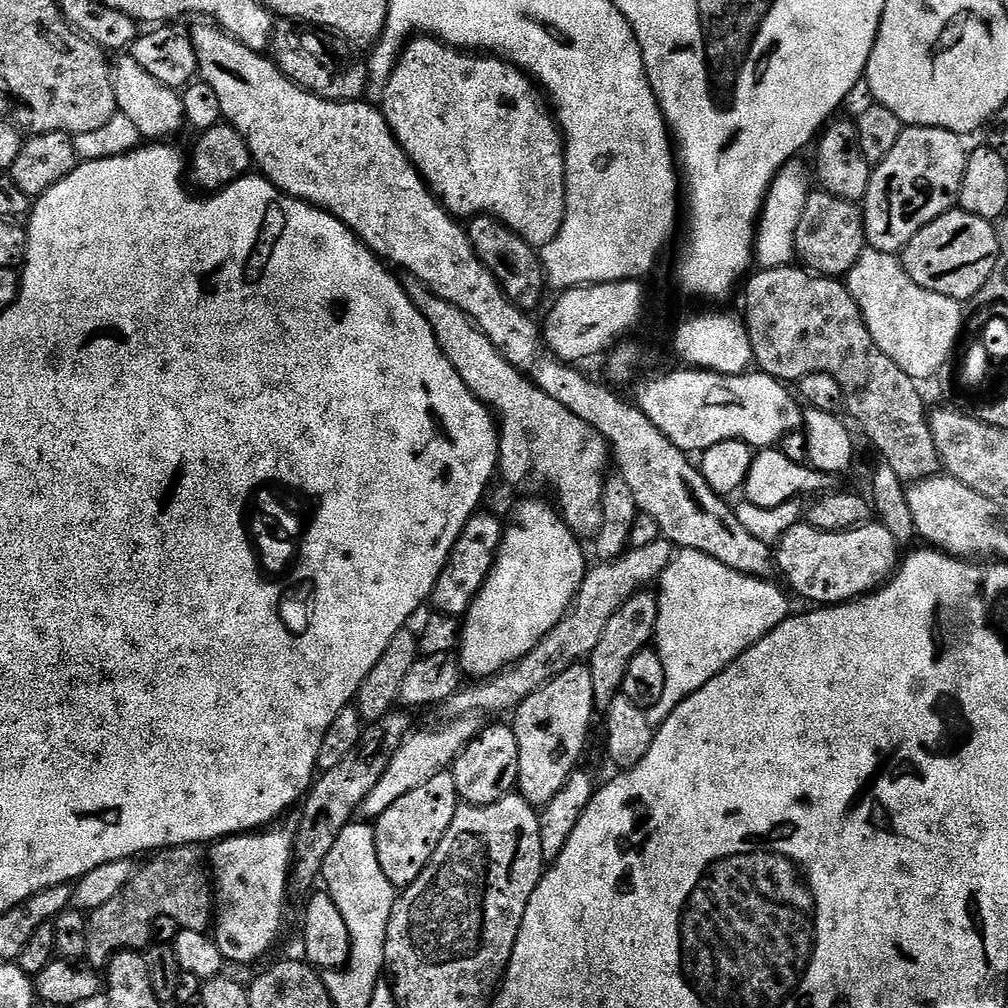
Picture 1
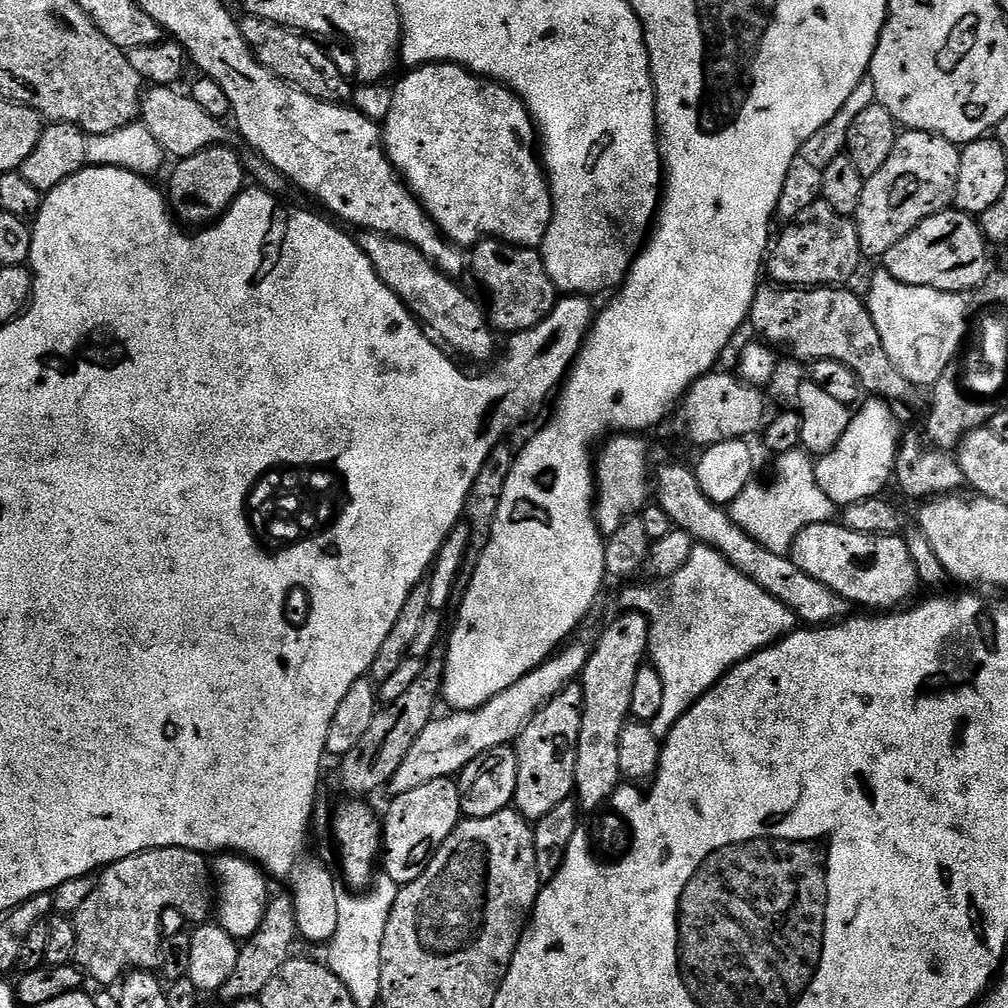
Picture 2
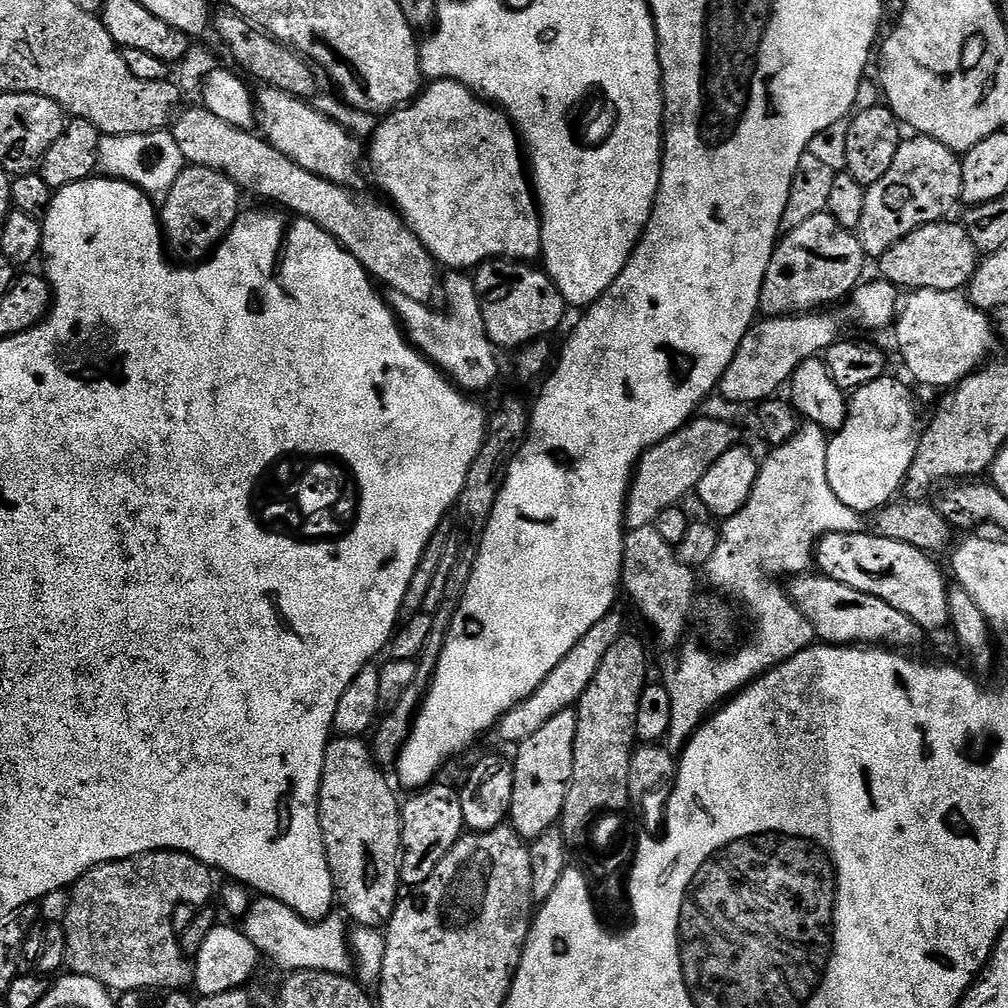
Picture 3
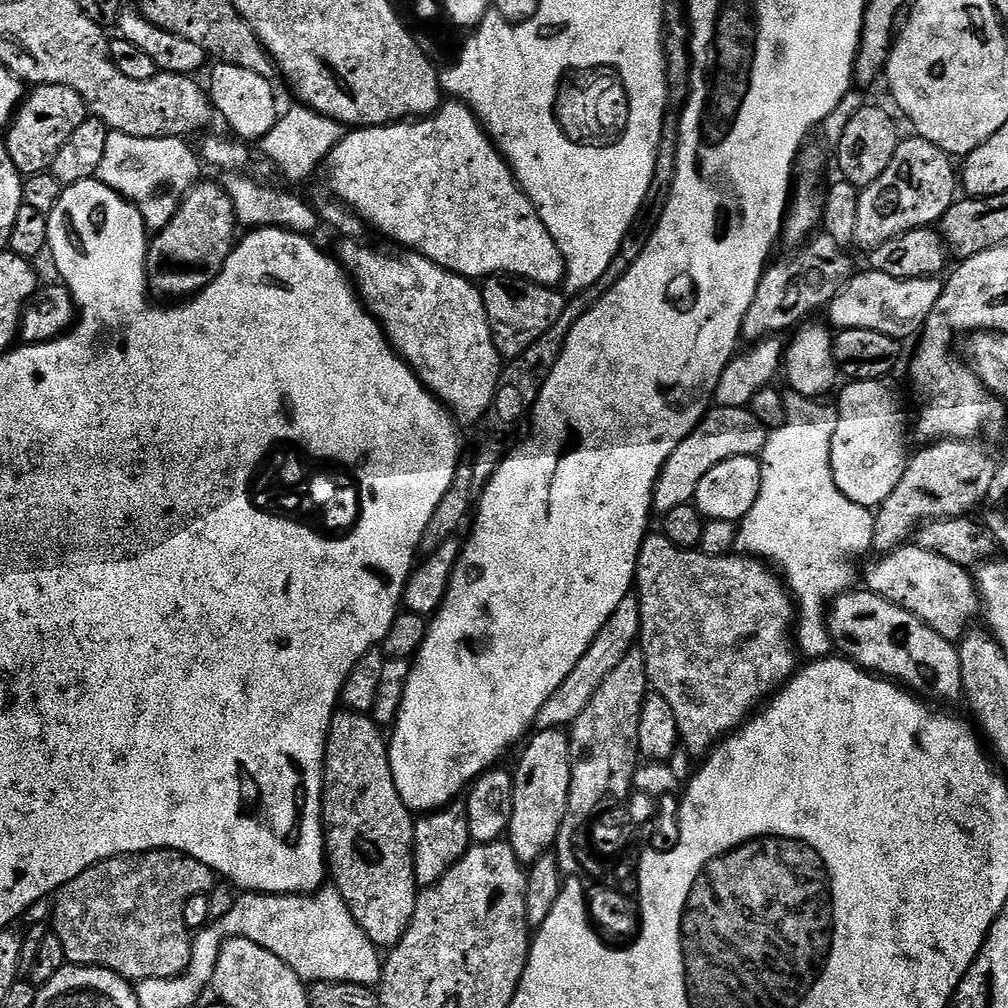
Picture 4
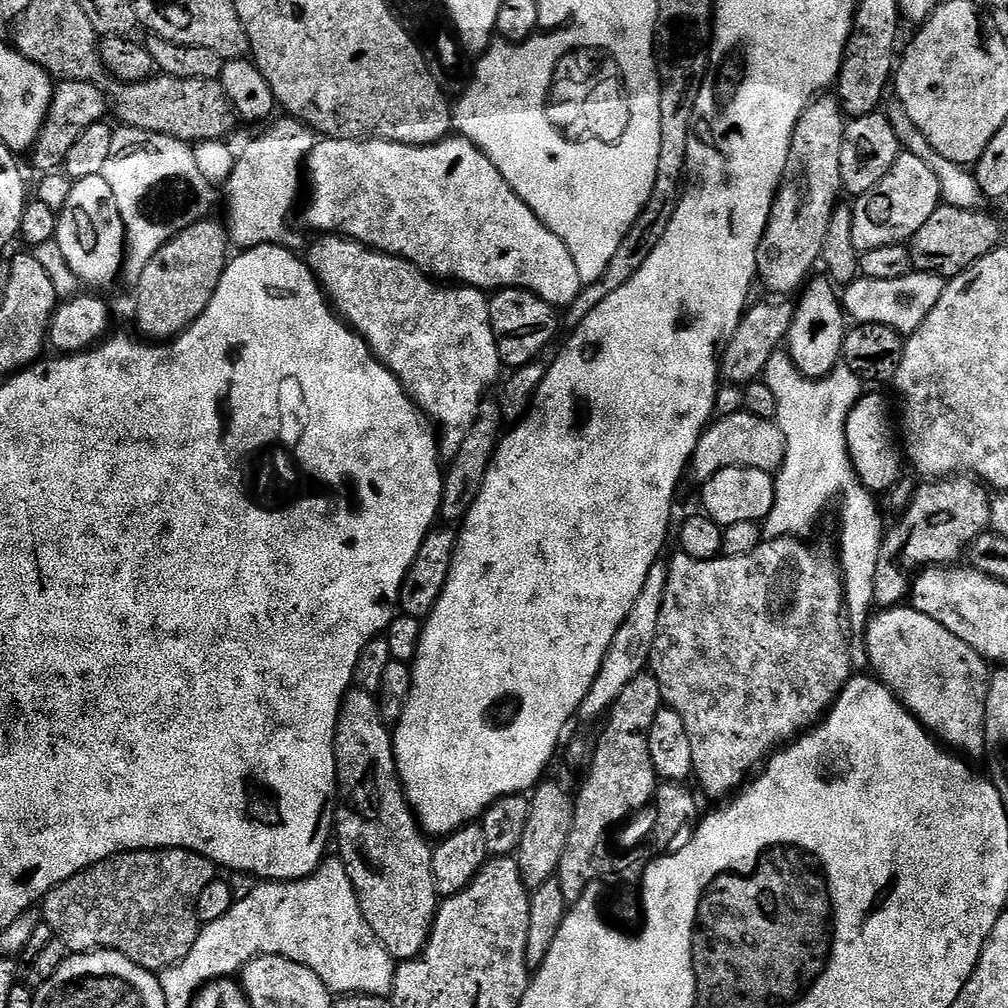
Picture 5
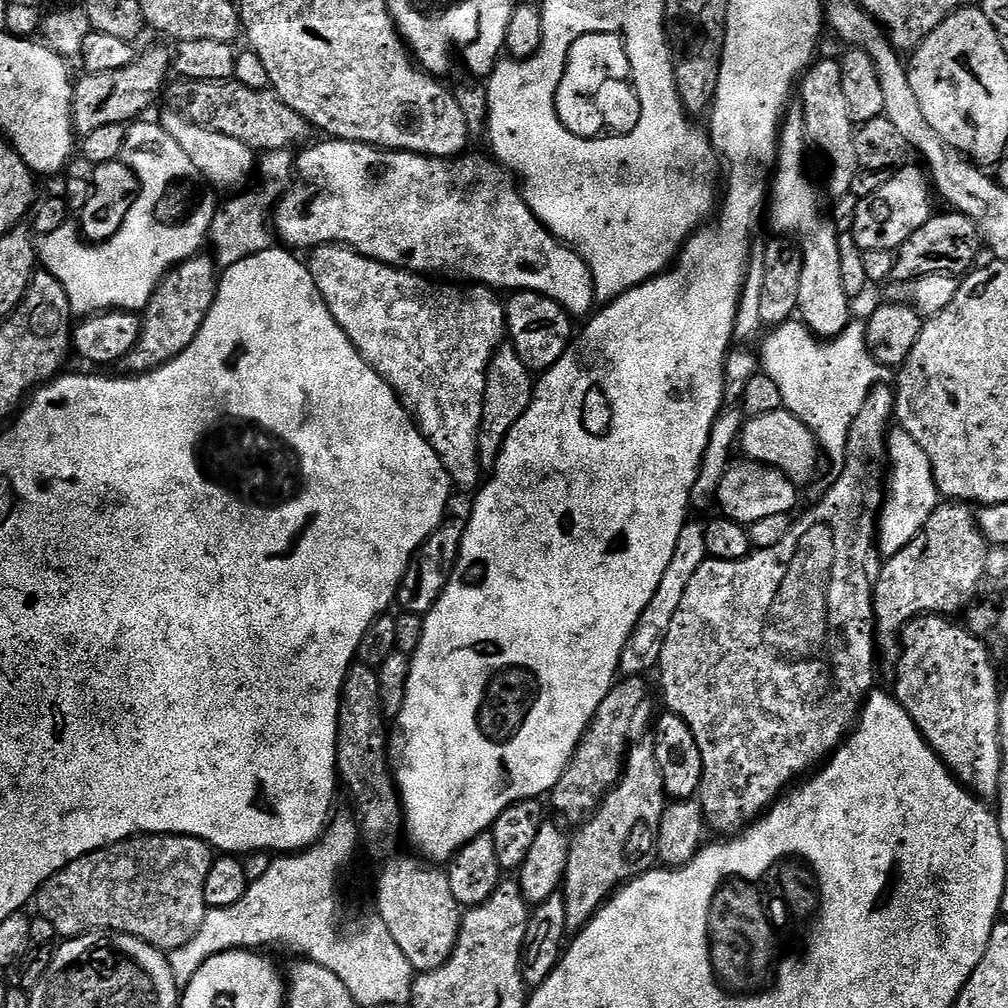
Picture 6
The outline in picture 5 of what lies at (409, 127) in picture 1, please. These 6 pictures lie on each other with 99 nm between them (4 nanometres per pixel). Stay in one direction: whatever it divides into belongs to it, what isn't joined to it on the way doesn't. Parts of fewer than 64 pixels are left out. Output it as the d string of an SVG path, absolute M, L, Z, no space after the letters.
M449 134L437 144L399 144L389 140L365 138L363 140L338 140L335 138L321 139L314 146L314 150L307 158L306 172L313 176L312 201L304 212L304 220L316 231L316 234L339 234L347 236L349 240L357 240L367 248L374 248L377 252L386 252L390 256L401 256L410 261L415 268L436 278L449 276L449 281L459 282L461 285L481 290L499 290L501 288L526 288L529 292L536 292L547 304L557 310L567 309L578 298L580 289L580 275L578 266L574 266L574 258L570 258L570 250L566 250L566 242L558 238L547 226L536 217L534 210L513 188L502 178L498 166L482 154L482 150L470 143L467 138L459 134Z

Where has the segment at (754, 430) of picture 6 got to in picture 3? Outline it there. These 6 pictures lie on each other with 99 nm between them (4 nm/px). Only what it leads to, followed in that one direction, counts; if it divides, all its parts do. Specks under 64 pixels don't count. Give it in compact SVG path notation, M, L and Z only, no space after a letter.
M703 416L689 420L683 428L645 452L636 463L632 486L628 489L628 504L624 508L624 523L629 529L642 530L642 526L655 525L662 510L677 507L687 492L695 493L702 482L702 474L706 474L726 450L733 448L731 426L724 420Z

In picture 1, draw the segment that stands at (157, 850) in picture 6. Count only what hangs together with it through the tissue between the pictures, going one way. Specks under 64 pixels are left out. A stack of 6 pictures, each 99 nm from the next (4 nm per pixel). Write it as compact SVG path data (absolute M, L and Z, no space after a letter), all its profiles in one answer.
M185 846L182 848L166 848L151 857L149 864L144 864L135 869L130 878L130 882L126 882L126 886L122 886L122 890L118 894L114 894L114 898L110 898L110 902L106 902L106 906L98 906L98 910L94 910L88 916L88 955L86 957L87 963L91 964L93 968L100 970L107 965L108 961L112 959L116 952L127 952L129 950L144 950L153 943L153 930L155 920L162 918L163 915L169 915L174 918L181 926L191 926L194 931L205 931L213 923L214 920L214 884L210 879L209 869L206 867L206 860L199 856L197 849L192 846Z

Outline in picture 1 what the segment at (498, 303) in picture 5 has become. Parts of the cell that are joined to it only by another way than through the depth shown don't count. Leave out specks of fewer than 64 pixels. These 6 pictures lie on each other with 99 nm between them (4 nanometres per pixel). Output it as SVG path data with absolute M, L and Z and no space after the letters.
M473 216L467 221L468 239L472 241L472 249L476 257L490 270L492 277L502 285L509 300L519 308L532 310L532 307L544 296L546 277L544 261L541 253L533 245L527 244L507 224L495 220L493 216Z

